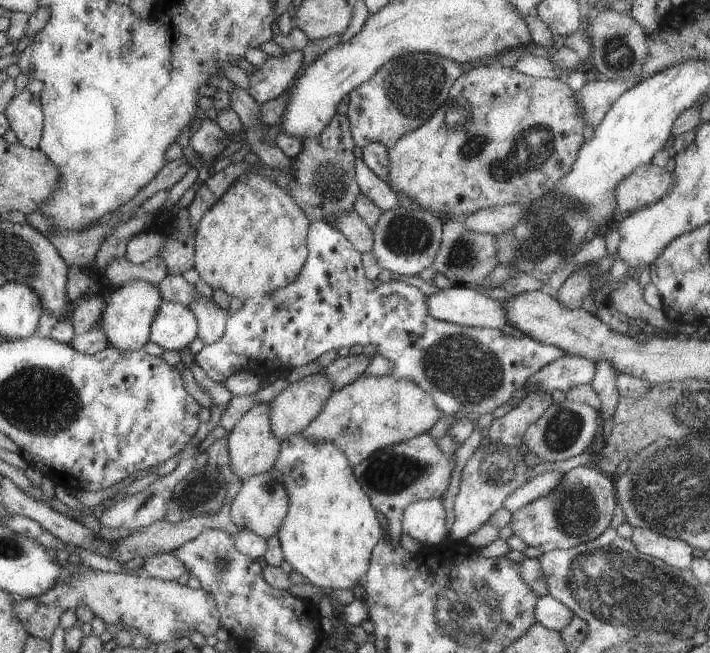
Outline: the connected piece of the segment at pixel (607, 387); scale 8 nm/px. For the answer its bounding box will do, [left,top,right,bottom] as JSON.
[589,361,619,422]

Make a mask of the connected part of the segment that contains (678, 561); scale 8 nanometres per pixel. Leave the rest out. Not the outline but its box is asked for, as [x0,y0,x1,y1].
[631,528,692,569]

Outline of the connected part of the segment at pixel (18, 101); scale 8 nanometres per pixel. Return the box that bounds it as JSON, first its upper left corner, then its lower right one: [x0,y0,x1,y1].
[4,88,44,149]

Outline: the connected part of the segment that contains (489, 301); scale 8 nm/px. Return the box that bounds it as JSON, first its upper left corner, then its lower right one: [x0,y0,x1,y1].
[426,285,506,330]

